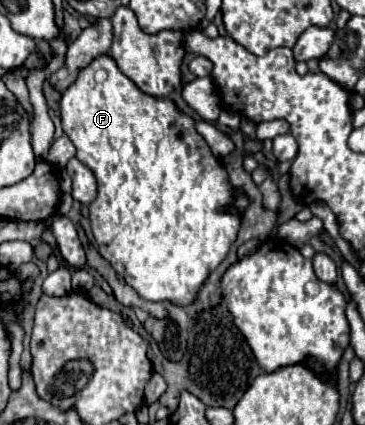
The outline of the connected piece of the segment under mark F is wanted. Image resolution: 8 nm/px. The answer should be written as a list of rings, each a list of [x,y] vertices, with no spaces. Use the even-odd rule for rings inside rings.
[[[101,54],[97,56],[89,66],[85,66],[77,80],[65,90],[61,92],[59,98],[59,112],[61,112],[61,124],[63,124],[63,132],[71,138],[71,142],[77,148],[77,158],[91,168],[91,172],[97,178],[97,198],[89,204],[89,220],[91,220],[91,230],[93,236],[99,244],[99,252],[101,256],[117,270],[117,274],[129,284],[133,286],[139,296],[143,296],[145,300],[169,300],[173,304],[189,304],[193,302],[195,292],[199,290],[199,286],[203,284],[203,280],[209,276],[209,272],[213,268],[217,268],[221,264],[221,260],[227,256],[229,248],[233,246],[237,232],[241,228],[241,214],[235,210],[233,202],[235,202],[235,186],[229,182],[229,174],[223,168],[223,164],[213,156],[211,148],[207,146],[207,142],[203,140],[203,136],[195,130],[195,120],[187,114],[183,114],[177,104],[173,100],[167,98],[155,98],[149,96],[145,92],[141,92],[115,64],[115,60],[109,54]]]

